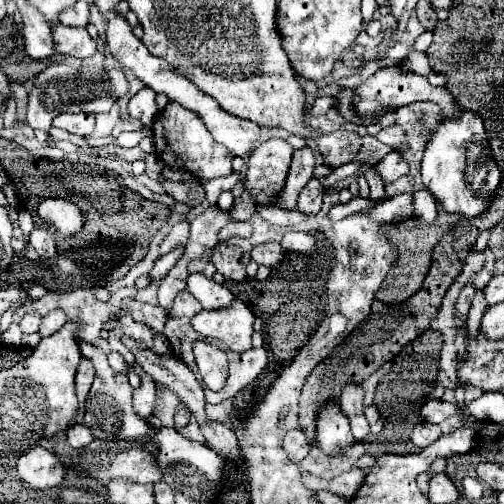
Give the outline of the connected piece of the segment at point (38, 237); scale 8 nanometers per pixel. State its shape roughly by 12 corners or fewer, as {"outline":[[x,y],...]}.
{"outline":[[34,228],[30,244],[40,258],[54,258],[56,240],[48,228]]}

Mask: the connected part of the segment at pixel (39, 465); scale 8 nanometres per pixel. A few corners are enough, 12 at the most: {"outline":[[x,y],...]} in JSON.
{"outline":[[34,446],[18,458],[32,488],[54,488],[66,476],[58,456]]}

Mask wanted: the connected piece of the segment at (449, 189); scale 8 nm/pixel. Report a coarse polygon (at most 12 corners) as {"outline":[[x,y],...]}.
{"outline":[[442,118],[422,182],[474,218],[502,182],[482,118]]}

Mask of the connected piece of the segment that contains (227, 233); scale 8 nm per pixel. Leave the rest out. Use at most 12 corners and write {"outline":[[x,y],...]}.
{"outline":[[228,224],[220,230],[218,238],[228,240],[232,236],[248,238],[252,234],[248,224]]}

